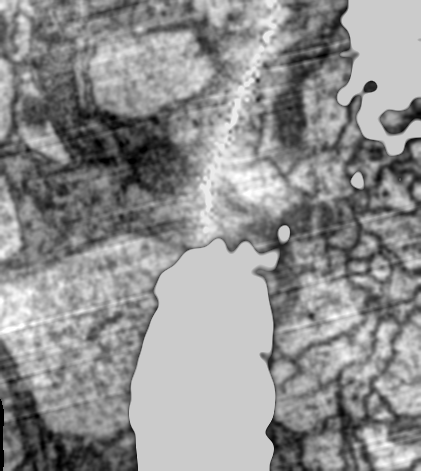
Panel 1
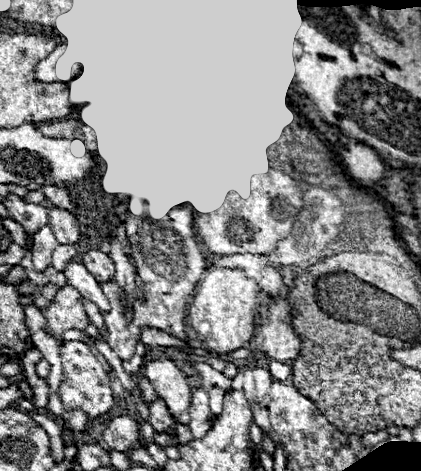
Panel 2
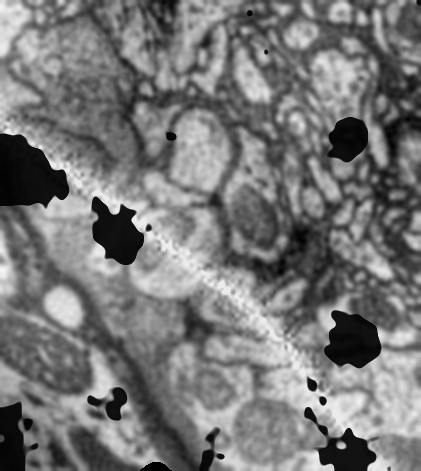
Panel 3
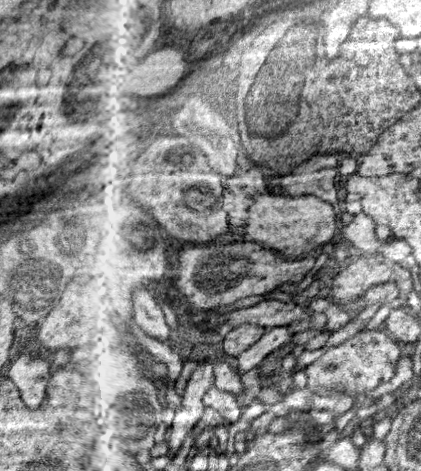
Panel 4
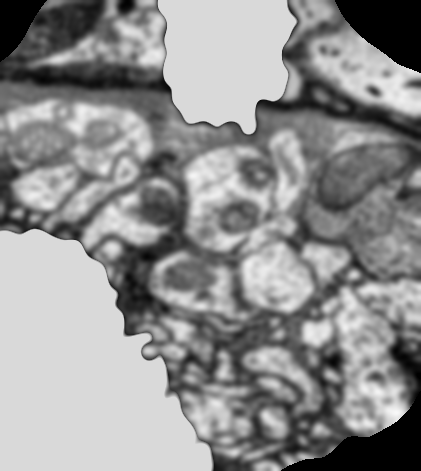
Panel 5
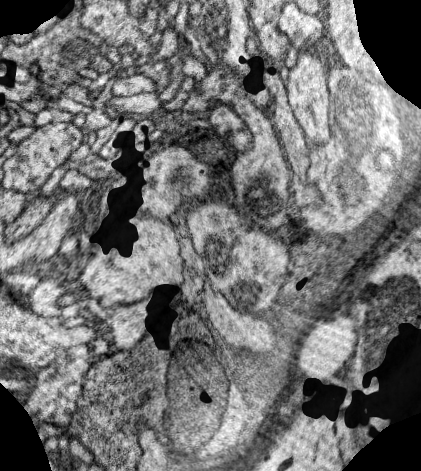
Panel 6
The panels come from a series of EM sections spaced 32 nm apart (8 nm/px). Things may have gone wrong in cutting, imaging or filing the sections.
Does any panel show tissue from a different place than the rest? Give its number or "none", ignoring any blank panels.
1

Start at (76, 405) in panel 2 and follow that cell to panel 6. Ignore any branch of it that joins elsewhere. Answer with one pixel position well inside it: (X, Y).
(44, 151)

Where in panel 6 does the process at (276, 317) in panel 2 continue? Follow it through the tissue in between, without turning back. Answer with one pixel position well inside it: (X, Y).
(129, 322)

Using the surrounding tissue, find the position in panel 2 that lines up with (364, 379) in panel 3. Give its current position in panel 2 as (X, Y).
(35, 93)

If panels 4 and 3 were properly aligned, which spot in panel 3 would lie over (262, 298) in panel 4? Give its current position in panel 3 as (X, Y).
(278, 181)

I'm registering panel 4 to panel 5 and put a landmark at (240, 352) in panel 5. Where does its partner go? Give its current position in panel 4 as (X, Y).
(329, 295)

